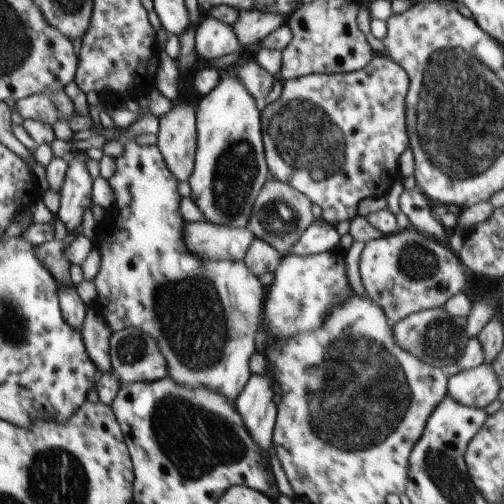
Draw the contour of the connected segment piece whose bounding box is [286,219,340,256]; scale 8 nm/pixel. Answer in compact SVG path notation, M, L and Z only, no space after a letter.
M319 219L300 236L298 242L286 252L286 255L308 256L308 254L333 251L339 242L339 238L337 228Z

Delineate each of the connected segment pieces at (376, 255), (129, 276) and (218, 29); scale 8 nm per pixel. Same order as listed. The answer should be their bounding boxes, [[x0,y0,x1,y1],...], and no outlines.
[[360,228,466,327],[93,140,266,402],[196,13,242,64]]

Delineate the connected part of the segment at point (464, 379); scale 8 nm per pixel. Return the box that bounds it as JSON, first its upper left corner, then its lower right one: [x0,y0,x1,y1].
[447,364,501,409]

